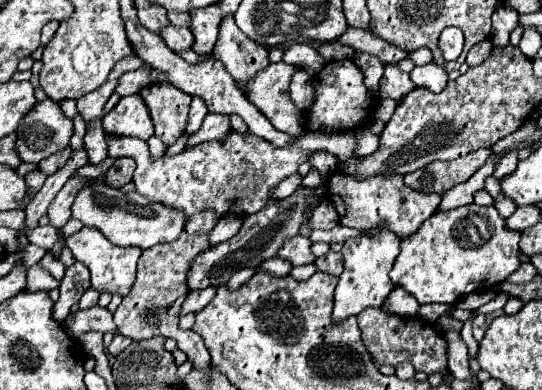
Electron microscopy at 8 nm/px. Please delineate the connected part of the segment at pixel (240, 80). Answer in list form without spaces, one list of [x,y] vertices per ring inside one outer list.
[[[226,18],[220,26],[220,36],[214,46],[214,58],[226,66],[238,88],[244,88],[258,72],[270,66],[268,48],[254,44],[254,40],[238,30],[234,20],[230,18]]]

